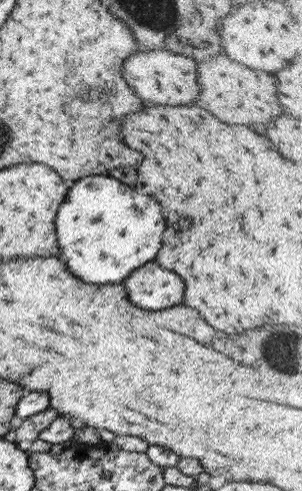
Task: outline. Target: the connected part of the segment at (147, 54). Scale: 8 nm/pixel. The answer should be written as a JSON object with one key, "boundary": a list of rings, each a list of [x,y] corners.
{"boundary":[[[142,49],[131,53],[122,60],[123,80],[135,90],[141,100],[151,100],[155,104],[189,104],[197,96],[195,84],[195,62],[191,58],[168,50]]]}

